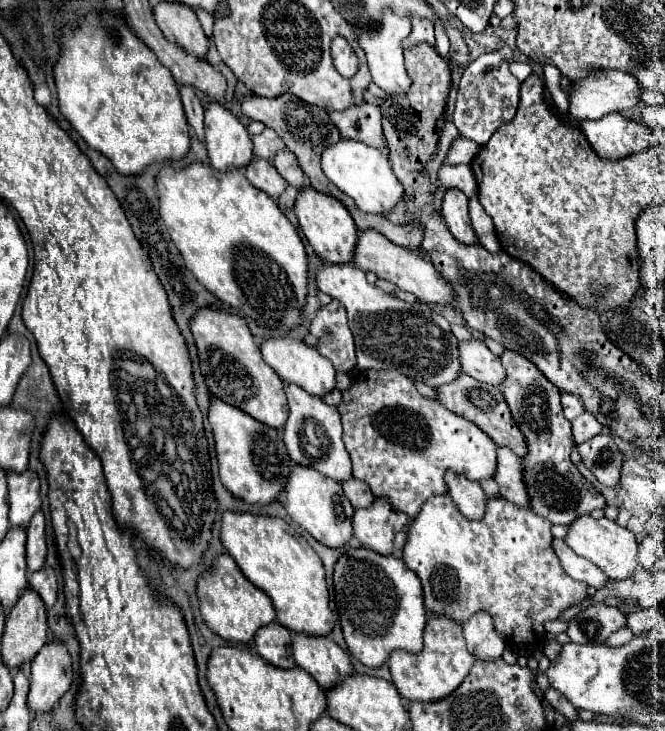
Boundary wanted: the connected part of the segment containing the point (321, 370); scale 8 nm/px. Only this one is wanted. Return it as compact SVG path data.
M281 337L267 339L261 345L261 353L263 353L263 359L267 361L267 365L271 365L285 383L295 383L313 397L323 397L335 389L335 369L331 365L331 361L327 361L317 349L309 347L303 341L281 339Z

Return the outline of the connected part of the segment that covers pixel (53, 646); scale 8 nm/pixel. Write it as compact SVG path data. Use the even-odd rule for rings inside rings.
M51 639L31 661L31 689L29 709L33 713L47 713L65 695L73 681L71 655L67 647Z

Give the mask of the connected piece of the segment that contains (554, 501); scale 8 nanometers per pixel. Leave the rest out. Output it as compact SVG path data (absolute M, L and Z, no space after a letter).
M505 351L503 367L507 369L507 381L501 385L501 391L509 403L515 423L523 431L529 453L523 459L525 465L525 483L531 497L531 509L553 521L553 525L571 525L583 513L591 513L595 509L605 507L605 497L579 473L579 469L571 463L569 453L573 447L571 423L561 413L559 389L543 373L523 355Z

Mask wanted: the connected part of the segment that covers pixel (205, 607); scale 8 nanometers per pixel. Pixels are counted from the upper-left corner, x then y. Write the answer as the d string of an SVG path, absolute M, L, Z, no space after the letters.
M221 555L211 573L199 579L199 599L201 599L201 615L209 629L227 641L251 643L255 633L275 621L275 609L271 599L247 577L243 577L241 569L235 565L235 559L229 555Z

